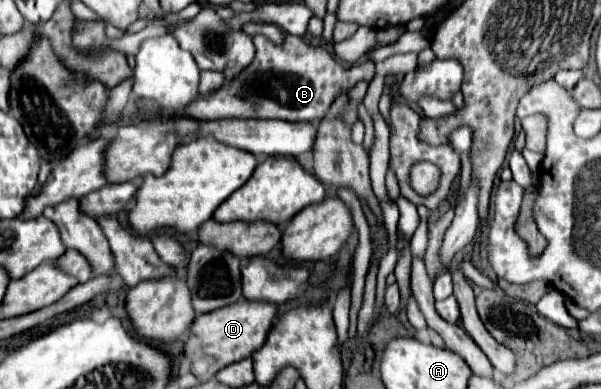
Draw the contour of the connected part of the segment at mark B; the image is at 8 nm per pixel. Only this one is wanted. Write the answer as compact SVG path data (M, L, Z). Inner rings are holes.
M255 35L255 59L241 71L239 77L225 83L219 91L211 95L201 95L183 113L197 119L283 119L283 121L307 121L319 123L323 115L331 109L335 95L355 87L359 81L371 81L375 75L375 63L363 61L357 65L337 63L335 57L323 49L307 45L301 37L285 35L283 45L271 43L265 35Z

